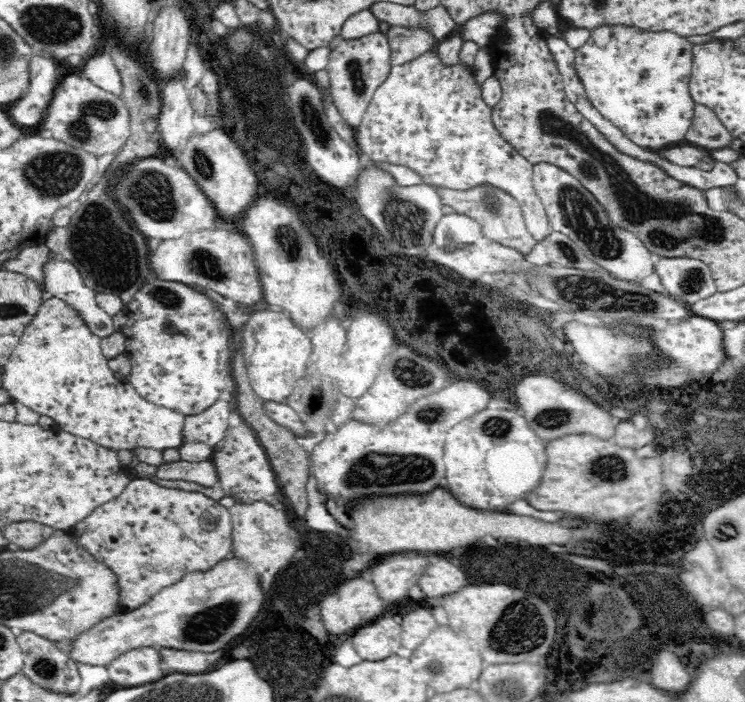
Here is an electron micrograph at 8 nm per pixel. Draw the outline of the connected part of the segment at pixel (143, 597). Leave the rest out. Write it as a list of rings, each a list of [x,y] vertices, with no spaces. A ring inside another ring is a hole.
[[[146,478],[127,481],[118,496],[98,505],[70,531],[77,538],[78,545],[86,548],[96,559],[104,561],[116,573],[122,595],[120,612],[138,608],[138,605],[144,604],[162,588],[174,584],[187,572],[209,569],[232,554],[233,548],[233,524],[229,508],[201,492],[167,488]]]

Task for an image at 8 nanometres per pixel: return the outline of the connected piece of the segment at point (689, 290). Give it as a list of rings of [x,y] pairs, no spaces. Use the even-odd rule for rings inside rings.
[[[660,258],[655,272],[667,294],[691,306],[717,291],[712,272],[698,260]]]

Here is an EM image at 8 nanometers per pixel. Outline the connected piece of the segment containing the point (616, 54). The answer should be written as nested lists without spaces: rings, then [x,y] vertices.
[[[601,24],[591,28],[590,38],[573,50],[573,67],[591,106],[634,144],[657,151],[666,145],[685,143],[685,134],[694,118],[695,102],[689,91],[691,46],[686,37],[672,31],[652,32],[636,25]]]

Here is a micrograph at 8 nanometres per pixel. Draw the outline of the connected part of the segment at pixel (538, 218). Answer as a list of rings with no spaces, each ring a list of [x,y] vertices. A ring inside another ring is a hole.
[[[434,46],[422,51],[420,56],[410,62],[389,68],[387,77],[372,94],[360,124],[354,128],[355,147],[365,159],[411,168],[420,175],[422,183],[436,189],[462,191],[487,185],[504,191],[520,204],[526,230],[536,242],[541,242],[552,232],[552,228],[545,207],[533,187],[533,164],[502,137],[502,133],[494,126],[492,114],[493,107],[485,102],[472,66],[464,63],[446,64]]]

